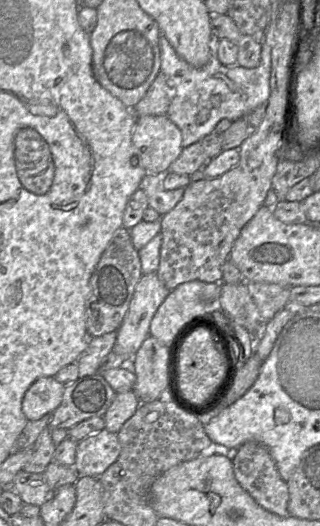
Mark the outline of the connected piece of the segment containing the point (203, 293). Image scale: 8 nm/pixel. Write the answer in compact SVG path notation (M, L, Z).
M193 280L169 292L155 313L150 335L167 346L177 330L195 315L212 313L219 308L222 284Z

